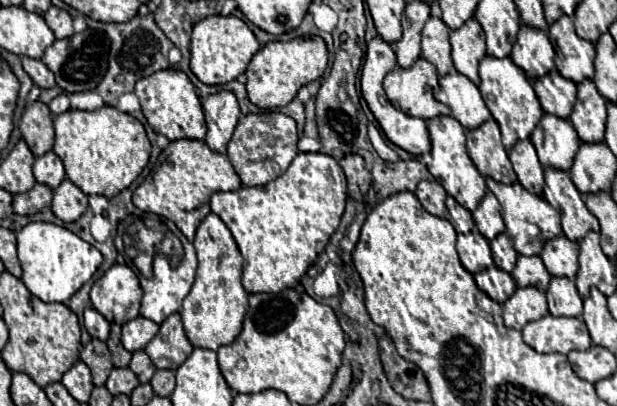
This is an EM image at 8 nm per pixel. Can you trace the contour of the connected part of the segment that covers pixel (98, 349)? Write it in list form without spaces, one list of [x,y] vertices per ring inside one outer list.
[[[90,340],[80,352],[80,360],[90,368],[92,378],[94,378],[94,386],[104,386],[108,374],[114,368],[110,362],[110,354],[108,354],[106,344],[100,340]]]

